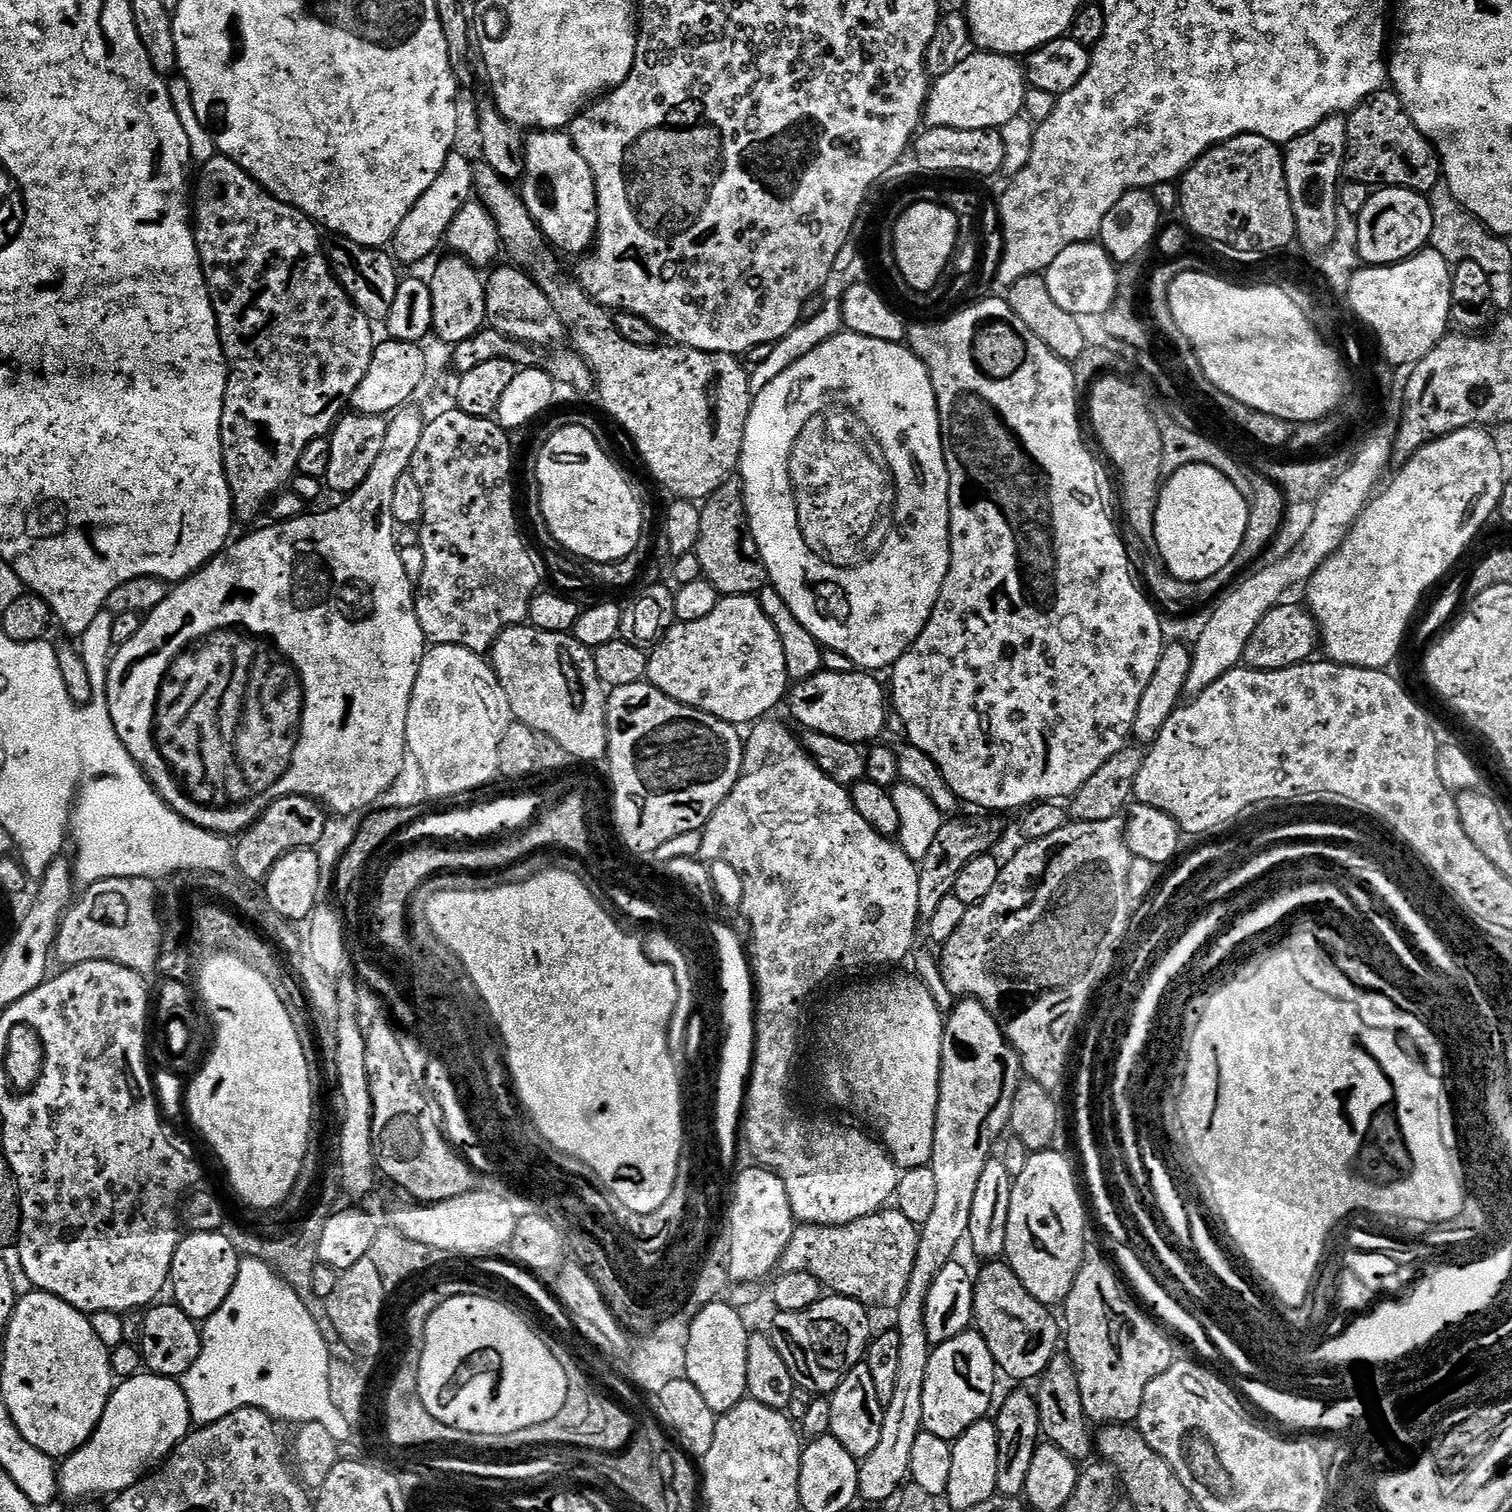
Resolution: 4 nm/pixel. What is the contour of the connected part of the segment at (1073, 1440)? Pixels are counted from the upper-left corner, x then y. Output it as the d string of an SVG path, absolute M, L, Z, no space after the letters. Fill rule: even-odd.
M1058 1352L1052 1356L1039 1379L1039 1384L1038 1394L1035 1393L1034 1399L1039 1410L1040 1430L1043 1437L1049 1443L1058 1446L1072 1460L1087 1461L1090 1458L1089 1454L1093 1453L1094 1442L1091 1431L1088 1432L1090 1424L1082 1406L1081 1388L1078 1386L1076 1368L1066 1352Z

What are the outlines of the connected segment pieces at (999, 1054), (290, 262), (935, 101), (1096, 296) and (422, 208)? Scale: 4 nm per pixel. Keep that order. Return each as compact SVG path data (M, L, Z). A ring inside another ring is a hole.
M961 999L944 1022L942 1034L942 1062L940 1063L940 1097L938 1098L938 1114L934 1130L934 1150L932 1151L931 1168L938 1185L938 1195L935 1209L931 1212L924 1226L919 1229L917 1258L914 1259L913 1273L910 1274L909 1285L902 1297L901 1304L894 1309L896 1324L894 1330L898 1338L902 1338L902 1347L898 1349L898 1378L894 1381L894 1394L890 1402L884 1406L882 1418L882 1435L878 1446L873 1452L859 1461L860 1483L859 1499L869 1500L872 1504L880 1504L897 1495L909 1479L910 1453L914 1450L914 1438L922 1431L922 1394L925 1385L926 1368L930 1363L934 1345L928 1340L924 1307L930 1294L930 1286L934 1286L934 1278L942 1274L942 1266L953 1263L956 1247L964 1244L968 1235L967 1226L970 1223L970 1210L973 1209L974 1192L977 1189L978 1178L982 1175L983 1167L994 1156L992 1147L996 1139L1009 1127L1014 1098L1022 1081L1020 1056L1013 1050L1004 1036L1004 1030L993 1016L977 1000Z
M212 154L204 162L200 181L197 184L195 181L194 184L194 231L196 249L200 255L200 264L204 267L204 277L208 283L208 293L212 299L216 325L224 347L224 357L228 360L228 385L222 406L224 469L228 475L228 485L232 487L235 519L256 520L266 512L273 497L291 485L293 477L298 472L299 459L302 458L302 452L307 444L320 437L327 437L331 433L336 421L340 419L346 405L351 401L354 390L358 390L358 382L362 382L370 366L370 358L374 354L378 340L377 337L372 337L374 324L352 304L346 290L336 280L326 255L325 245L323 243L320 245L322 232L316 221L303 215L294 205L282 202L277 196L271 196L254 177L246 174L242 166L235 164L229 156Z
M973 51L967 58L955 66L954 70L950 70L948 74L943 74L934 80L934 83L928 89L928 100L924 103L923 123L930 128L953 128L954 130L982 130L983 132L991 132L993 130L1001 130L1011 119L1021 115L1024 112L1024 103L1026 102L1026 94L1029 90L1029 82L1025 72L1025 65L1021 63L1017 57L1003 56L1002 54L994 54L993 52Z
M1092 240L1066 246L1065 250L1054 258L1044 277L1054 302L1062 310L1069 311L1075 316L1080 314L1105 316L1120 292L1117 267L1112 257L1098 242Z
M453 150L446 158L446 166L434 178L434 182L426 189L426 194L410 206L410 214L402 218L402 226L394 234L390 245L390 252L401 265L416 264L424 260L439 244L445 243L448 228L458 218L462 206L470 203L474 196L473 161L467 160L460 150Z

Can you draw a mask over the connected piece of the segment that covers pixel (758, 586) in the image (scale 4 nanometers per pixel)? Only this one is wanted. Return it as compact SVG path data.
M729 478L714 494L703 501L700 509L702 530L694 560L700 563L703 579L725 596L756 596L769 583L766 566L758 559L756 543L748 528L748 511L744 505L744 486L739 479Z

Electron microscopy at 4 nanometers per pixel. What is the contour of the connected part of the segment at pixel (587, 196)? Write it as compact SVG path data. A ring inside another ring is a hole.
M564 130L533 131L524 141L524 153L526 170L522 195L534 222L540 227L540 233L553 249L561 253L587 253L596 243L598 206L596 179L592 176L586 158L582 158L571 135Z

